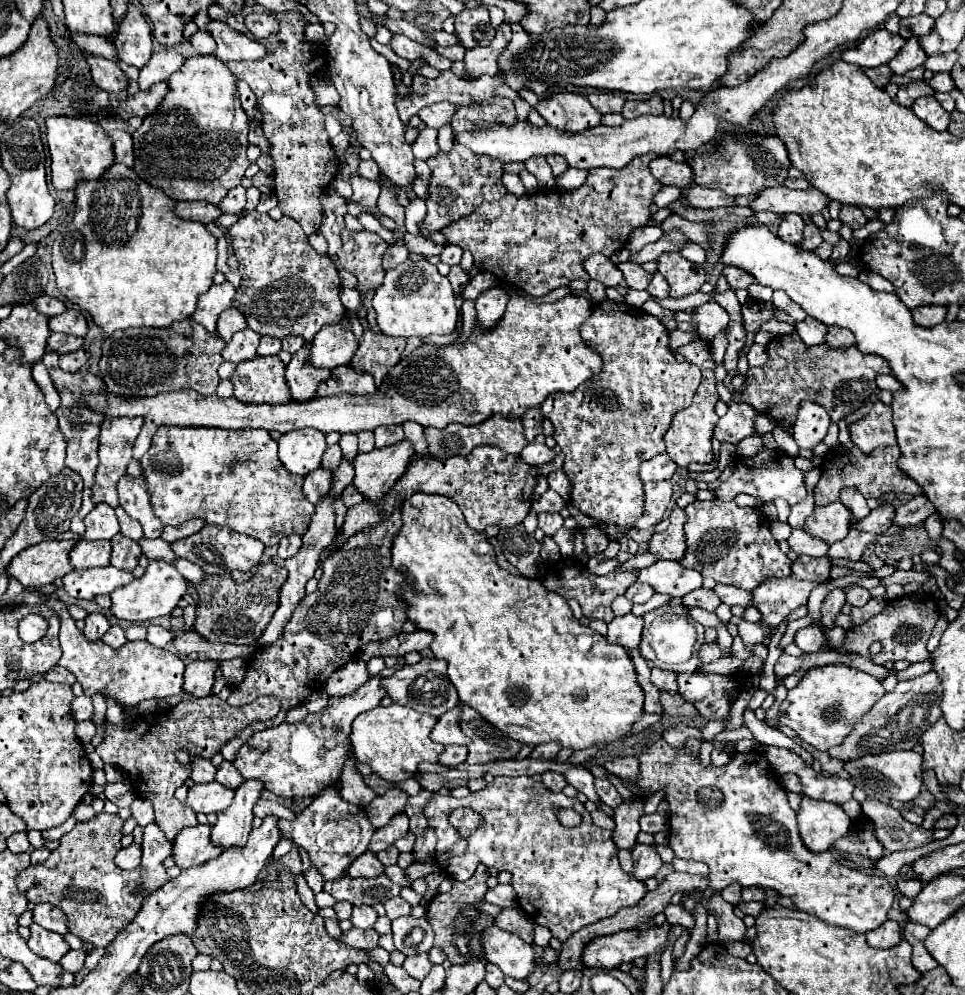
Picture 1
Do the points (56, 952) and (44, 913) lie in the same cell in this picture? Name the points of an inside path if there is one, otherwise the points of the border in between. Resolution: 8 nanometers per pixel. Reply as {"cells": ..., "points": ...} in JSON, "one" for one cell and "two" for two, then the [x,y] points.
{"cells":"two","points":[[34,922],[44,927],[44,929],[55,931],[56,933],[59,933],[60,935],[64,936]]}

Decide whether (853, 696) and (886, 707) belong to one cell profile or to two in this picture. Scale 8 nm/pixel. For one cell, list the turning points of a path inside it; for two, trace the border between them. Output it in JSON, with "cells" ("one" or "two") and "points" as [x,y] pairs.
{"cells":"two","points":[[827,752],[828,749],[842,743],[852,730],[852,727],[866,713],[869,713],[870,709],[887,692]]}

